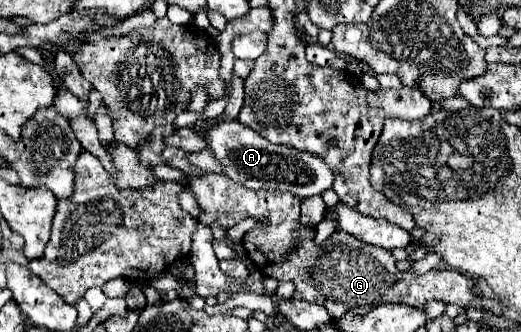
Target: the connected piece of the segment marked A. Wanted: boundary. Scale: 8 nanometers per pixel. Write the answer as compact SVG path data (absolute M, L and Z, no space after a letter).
M229 120L207 130L205 142L223 166L223 174L237 184L245 184L251 190L283 190L299 198L309 198L331 188L335 178L331 168L317 156L281 144L271 144L255 130L239 124L237 120Z

